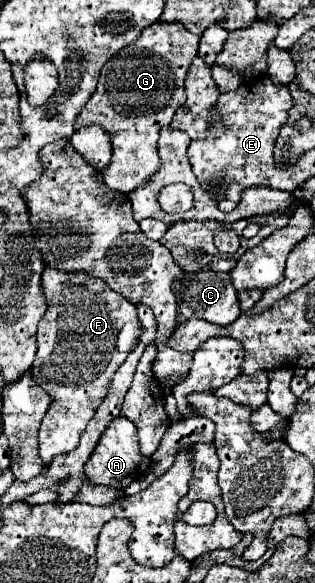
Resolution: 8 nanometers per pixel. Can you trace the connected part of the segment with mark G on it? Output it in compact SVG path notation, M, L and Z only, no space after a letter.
M155 22L153 26L145 28L143 34L123 50L119 50L101 70L97 90L89 98L89 102L81 108L77 116L77 128L83 128L87 124L99 124L113 136L113 158L101 170L105 184L111 190L117 190L121 194L131 194L133 190L145 186L149 178L153 178L153 172L157 172L157 166L161 166L161 158L157 158L157 138L161 126L169 124L173 120L175 110L185 102L185 74L197 56L199 36L191 34L183 24L165 24Z

